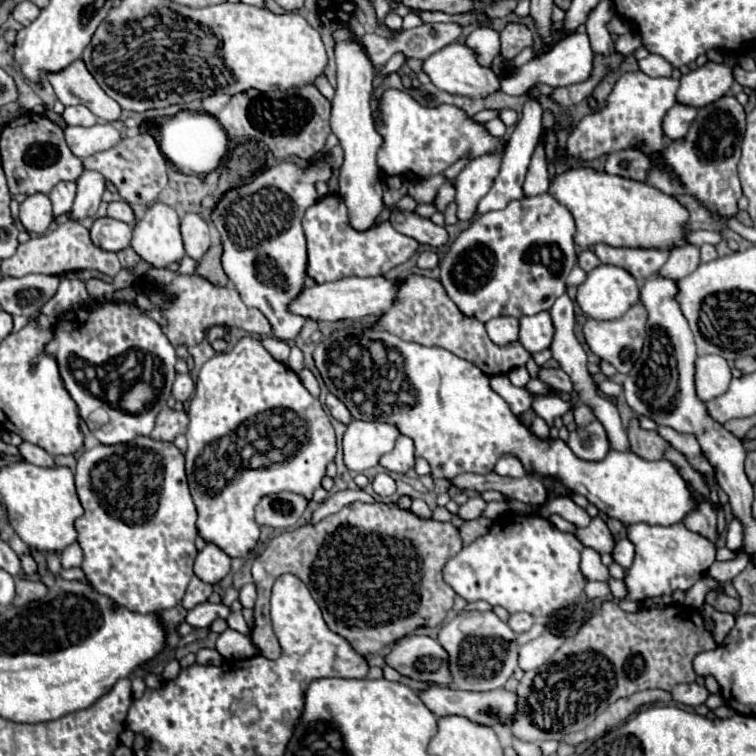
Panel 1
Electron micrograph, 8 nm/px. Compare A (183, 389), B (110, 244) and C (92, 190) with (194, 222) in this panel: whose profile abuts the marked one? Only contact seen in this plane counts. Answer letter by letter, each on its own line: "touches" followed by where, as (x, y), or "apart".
A: apart
B: apart
C: apart

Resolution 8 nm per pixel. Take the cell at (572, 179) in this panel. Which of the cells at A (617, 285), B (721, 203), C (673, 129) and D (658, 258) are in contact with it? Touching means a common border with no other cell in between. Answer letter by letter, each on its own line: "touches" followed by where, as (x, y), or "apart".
A: apart
B: touches (659, 189)
C: apart
D: touches (630, 247)

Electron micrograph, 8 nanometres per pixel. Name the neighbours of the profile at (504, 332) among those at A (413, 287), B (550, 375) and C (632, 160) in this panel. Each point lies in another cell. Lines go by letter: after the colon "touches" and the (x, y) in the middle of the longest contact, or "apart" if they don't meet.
A: touches (493, 341)
B: apart
C: apart

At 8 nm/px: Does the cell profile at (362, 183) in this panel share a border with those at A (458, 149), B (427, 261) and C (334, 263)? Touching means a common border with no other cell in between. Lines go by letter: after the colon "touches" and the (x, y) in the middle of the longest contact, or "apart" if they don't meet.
A: touches (379, 146)
B: apart
C: touches (348, 216)

